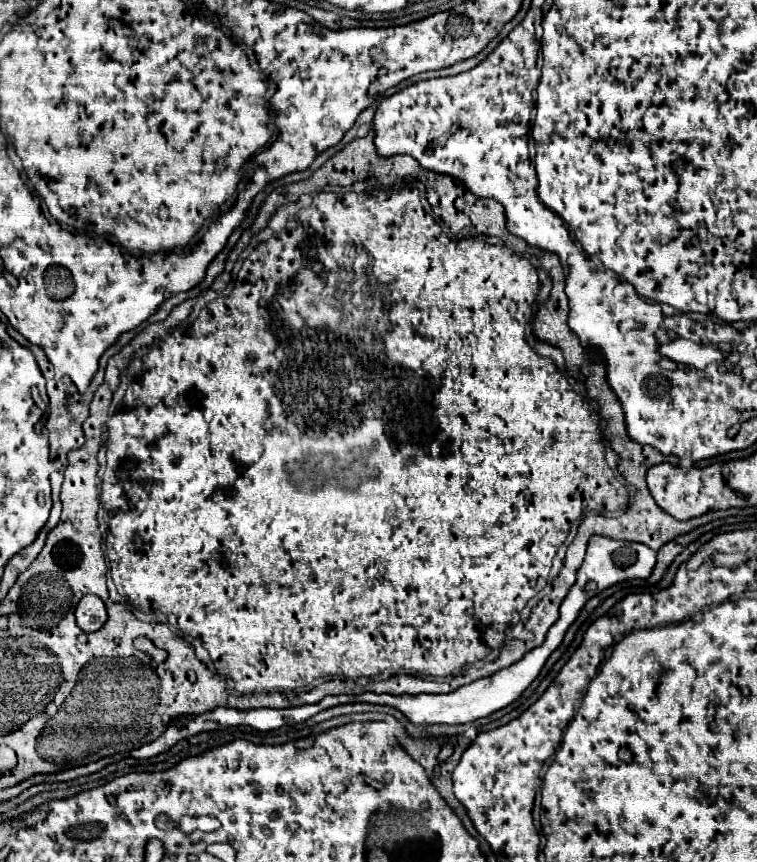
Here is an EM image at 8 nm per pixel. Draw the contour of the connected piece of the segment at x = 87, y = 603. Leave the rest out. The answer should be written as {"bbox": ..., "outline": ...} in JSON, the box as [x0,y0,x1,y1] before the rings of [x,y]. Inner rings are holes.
{"bbox":[75,594,107,632],"outline":[[[87,594],[79,600],[75,616],[77,616],[77,624],[83,632],[95,632],[105,624],[107,610],[105,610],[105,604],[101,598]]]}

